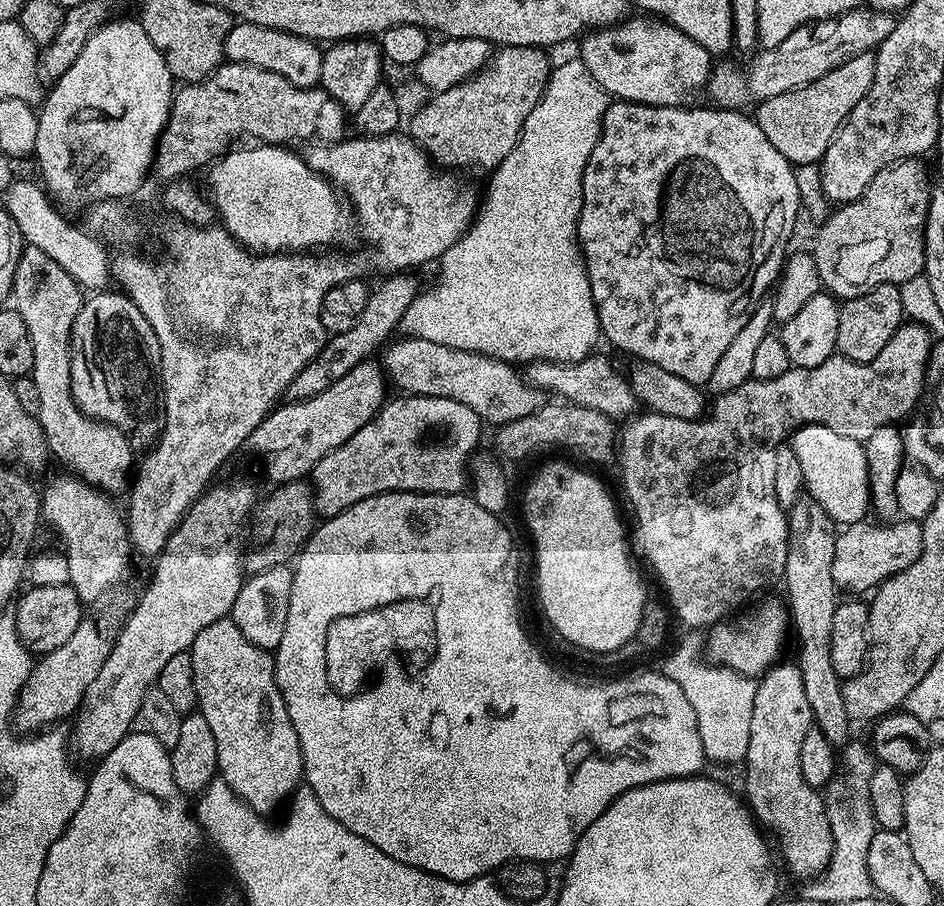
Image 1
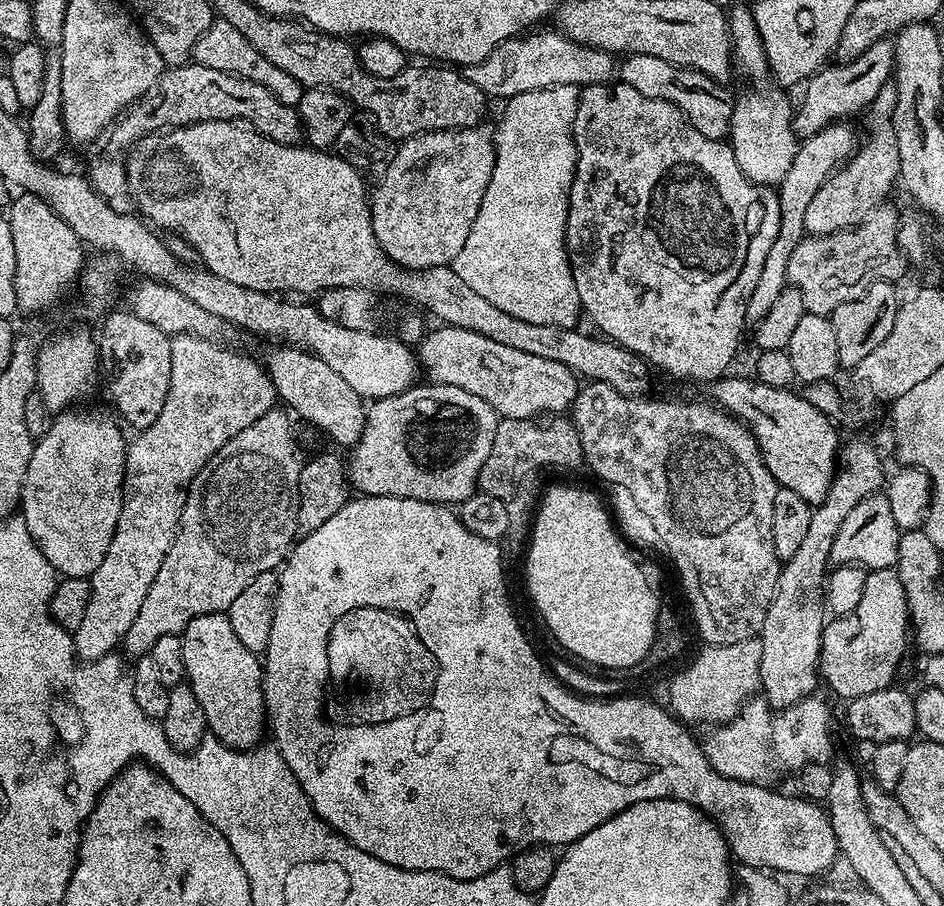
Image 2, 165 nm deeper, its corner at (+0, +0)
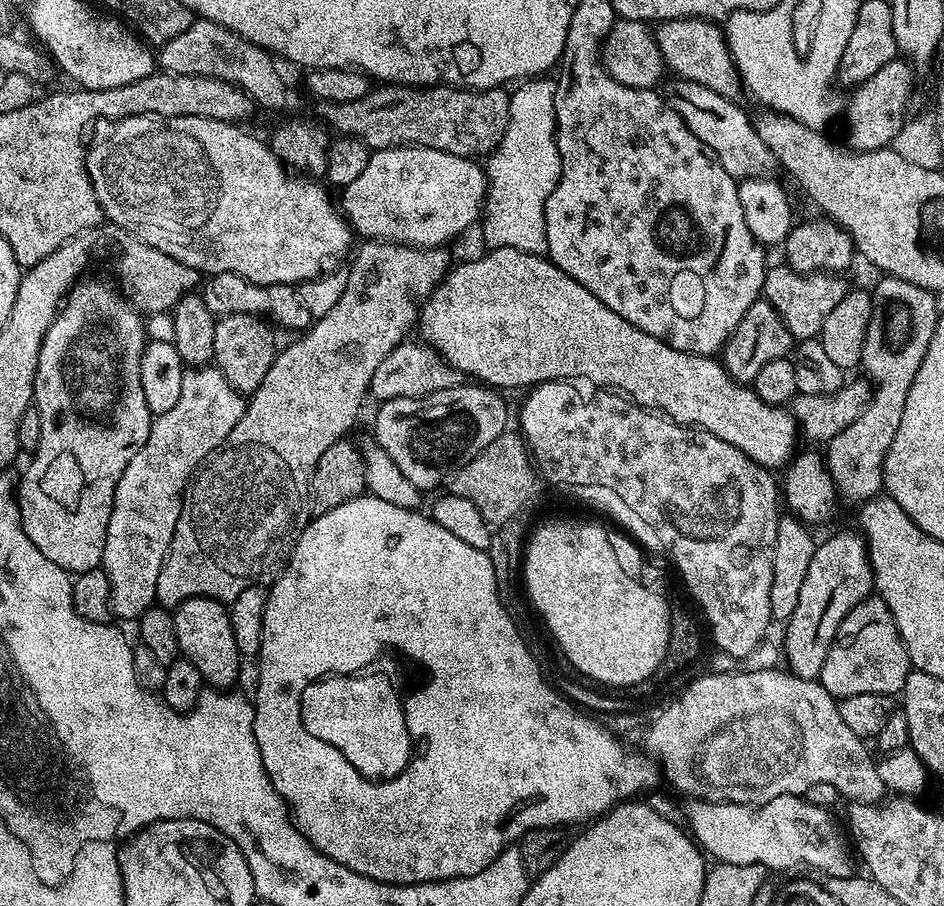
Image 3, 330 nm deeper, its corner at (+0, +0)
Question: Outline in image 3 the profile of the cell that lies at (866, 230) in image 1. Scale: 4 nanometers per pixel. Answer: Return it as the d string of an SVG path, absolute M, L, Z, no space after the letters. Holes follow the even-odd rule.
M779 262L767 269L764 273L763 299L768 300L778 310L782 322L790 330L790 334L797 341L811 340L819 337L822 330L822 322L826 322L830 310L842 302L842 298L850 291L850 284L844 281L840 274L827 272L795 272L787 263Z

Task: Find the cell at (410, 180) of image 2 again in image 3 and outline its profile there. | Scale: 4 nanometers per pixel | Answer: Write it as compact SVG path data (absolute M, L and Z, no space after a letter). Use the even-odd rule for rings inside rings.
M373 239L361 244L364 245L360 249L358 249L359 247L355 249L356 257L353 258L352 265L349 266L348 272L346 271L344 276L342 298L338 298L338 302L334 302L334 306L330 306L330 311L319 316L307 331L297 335L295 337L297 340L293 344L288 344L285 348L283 345L277 351L275 362L270 366L270 370L266 370L266 378L262 378L262 386L258 386L258 390L251 393L238 426L234 426L234 430L230 430L227 438L205 458L199 468L193 471L184 493L184 505L180 511L178 526L174 530L174 538L170 542L164 565L158 574L155 603L159 607L175 610L182 602L199 596L209 596L211 600L230 602L234 598L238 598L238 594L242 594L242 590L271 585L276 577L284 571L288 558L292 554L292 546L296 543L296 537L303 532L310 519L310 485L314 466L318 466L318 458L322 458L322 454L326 454L326 450L330 446L334 446L334 442L343 440L349 435L348 431L355 426L356 415L359 414L360 407L364 404L364 396L366 400L369 395L374 370L378 370L378 362L382 362L382 358L386 358L386 354L390 354L390 350L405 343L407 336L404 335L411 328L413 331L418 324L418 301L421 298L427 298L450 271L448 256L444 253L443 247L411 248L408 244L389 244L383 240Z

